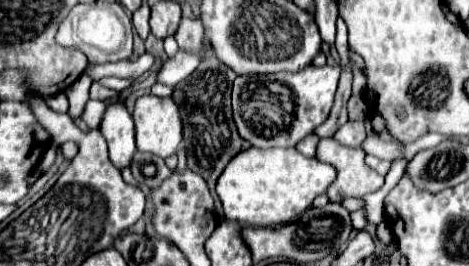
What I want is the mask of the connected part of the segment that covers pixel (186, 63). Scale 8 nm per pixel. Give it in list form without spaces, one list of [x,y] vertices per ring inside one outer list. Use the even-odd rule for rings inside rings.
[[[178,50],[174,58],[168,58],[158,74],[158,82],[166,86],[176,86],[182,82],[182,78],[188,78],[192,70],[202,62],[202,54],[190,54],[184,50]]]

